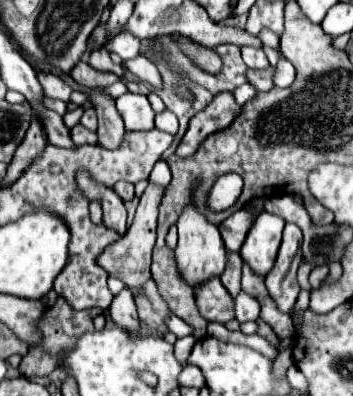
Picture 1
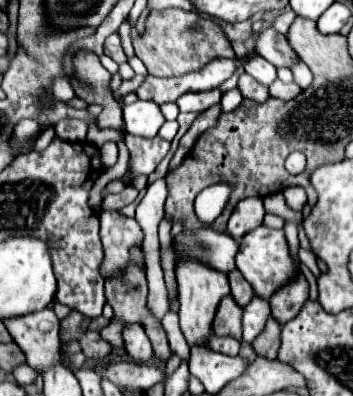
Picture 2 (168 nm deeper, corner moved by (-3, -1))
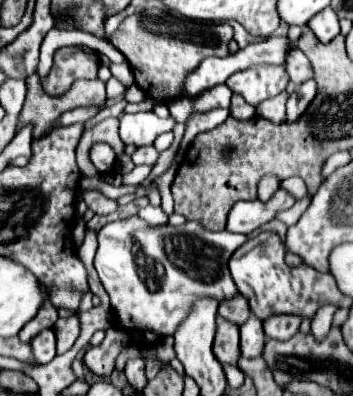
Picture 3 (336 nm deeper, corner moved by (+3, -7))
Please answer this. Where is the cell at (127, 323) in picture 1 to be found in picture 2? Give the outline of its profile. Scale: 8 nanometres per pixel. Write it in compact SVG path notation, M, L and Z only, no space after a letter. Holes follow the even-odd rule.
M123 323L123 341L125 351L135 361L147 361L153 357L151 343L147 341L147 335L143 333L143 327L139 323Z

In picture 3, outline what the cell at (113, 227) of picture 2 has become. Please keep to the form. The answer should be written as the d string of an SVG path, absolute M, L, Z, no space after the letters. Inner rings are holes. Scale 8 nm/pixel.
M139 215L107 223L99 231L99 247L95 255L95 269L99 273L99 279L105 287L105 291L111 297L111 309L115 313L115 325L129 333L129 339L137 347L153 345L161 337L173 335L177 331L179 323L183 323L185 315L189 315L189 309L193 303L201 297L213 297L219 303L237 297L237 285L233 283L233 277L229 273L229 257L237 247L241 247L247 241L247 235L231 233L231 231L207 231L197 221L187 221L185 225L171 227L169 223L163 227L149 227Z

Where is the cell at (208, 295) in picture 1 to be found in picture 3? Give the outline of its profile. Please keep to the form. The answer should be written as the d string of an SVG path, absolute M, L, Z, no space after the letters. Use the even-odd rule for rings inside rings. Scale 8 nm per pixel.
M217 317L217 335L213 343L213 353L223 365L237 365L241 351L239 351L239 327Z

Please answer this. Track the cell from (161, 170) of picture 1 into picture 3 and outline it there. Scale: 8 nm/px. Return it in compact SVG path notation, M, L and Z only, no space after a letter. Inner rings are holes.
M147 205L139 211L139 217L145 217L145 221L151 226L159 226L168 222L167 214L161 209L161 207L153 207L153 205Z

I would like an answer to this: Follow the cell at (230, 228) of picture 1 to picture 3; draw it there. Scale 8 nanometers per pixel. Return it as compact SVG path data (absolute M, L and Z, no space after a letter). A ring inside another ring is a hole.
M277 189L277 193L261 203L259 199L255 201L239 201L233 205L231 213L229 213L229 221L227 221L227 229L233 233L251 233L257 227L261 227L263 223L275 219L275 215L279 211L289 209L295 203L295 197L285 191L285 189Z

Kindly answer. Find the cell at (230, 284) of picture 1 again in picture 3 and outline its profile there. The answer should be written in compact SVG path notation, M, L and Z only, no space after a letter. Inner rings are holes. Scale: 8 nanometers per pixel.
M237 295L235 299L219 305L219 315L241 327L251 317L251 309L249 309L247 299L243 295Z

